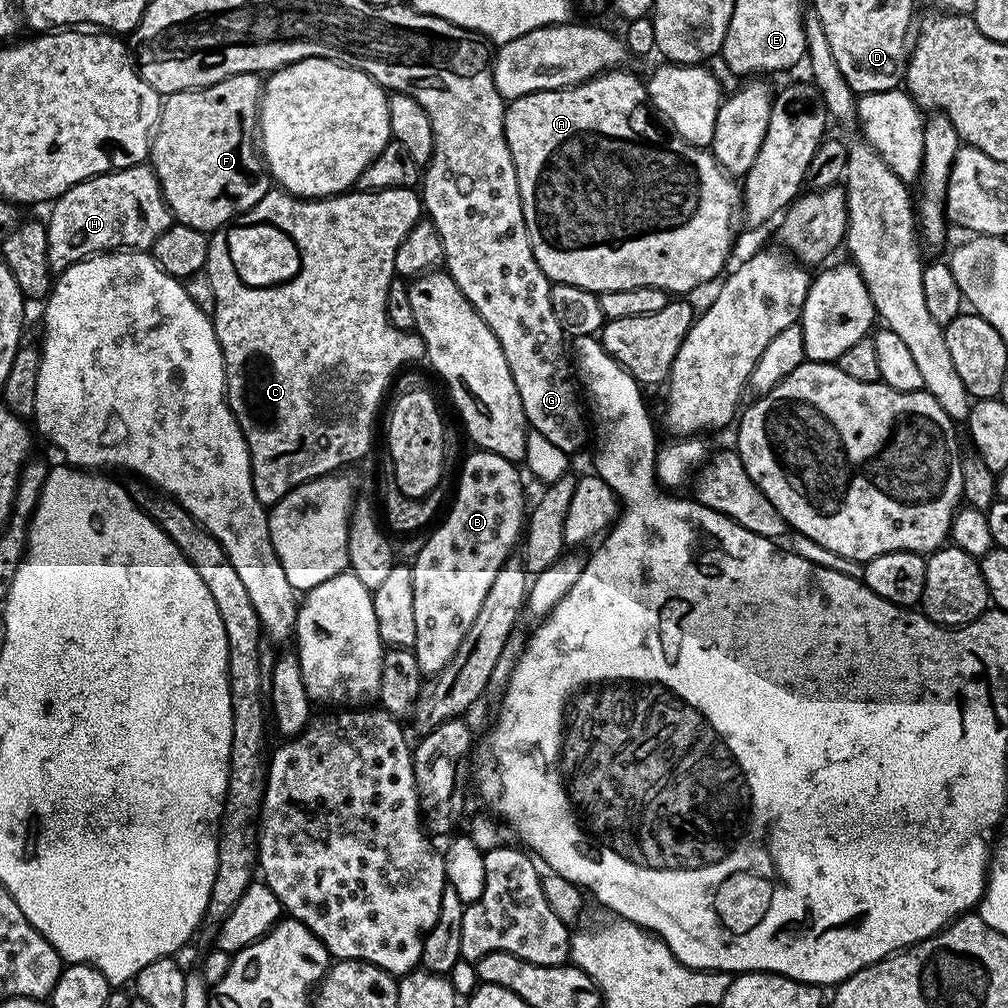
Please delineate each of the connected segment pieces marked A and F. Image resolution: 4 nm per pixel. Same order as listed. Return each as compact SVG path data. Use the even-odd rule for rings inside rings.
M624 71L601 72L594 79L569 88L526 94L505 107L506 142L510 146L518 174L518 190L522 198L526 230L530 234L530 246L534 250L538 266L542 266L549 281L557 284L573 284L597 294L610 290L630 290L638 286L654 286L669 294L688 294L684 292L692 292L695 288L710 283L720 271L725 271L724 263L732 252L732 219L738 216L742 192L737 181L721 168L708 148L696 148L693 144L687 144L681 136L667 131L664 133L652 121L654 109L648 102L645 81L639 80L632 72Z
M255 72L246 74L234 74L222 82L214 82L205 88L191 88L175 92L163 97L160 106L160 121L156 124L152 134L152 146L150 149L150 167L155 172L160 189L164 195L164 201L172 211L175 223L194 226L194 230L202 230L205 234L211 234L218 228L231 225L243 212L249 212L257 202L270 190L270 173L264 163L261 149L258 147L258 125L260 122L260 100L264 97L264 85L261 77Z

